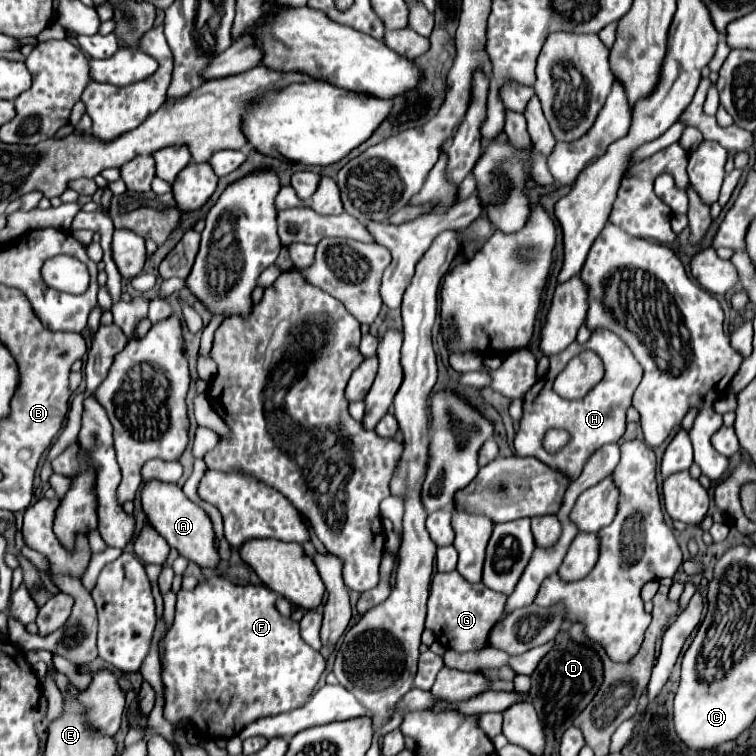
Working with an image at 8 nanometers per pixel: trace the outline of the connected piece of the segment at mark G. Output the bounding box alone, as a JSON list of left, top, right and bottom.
[425,571,507,651]

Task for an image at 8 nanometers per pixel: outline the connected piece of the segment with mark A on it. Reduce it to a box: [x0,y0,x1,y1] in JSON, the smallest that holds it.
[141,479,219,567]

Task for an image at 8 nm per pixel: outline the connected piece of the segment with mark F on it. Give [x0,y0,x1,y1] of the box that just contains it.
[163,577,325,739]

